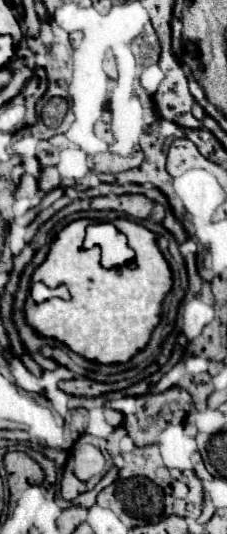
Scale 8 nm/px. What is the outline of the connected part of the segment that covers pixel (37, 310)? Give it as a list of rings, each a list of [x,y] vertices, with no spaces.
[[[125,217],[115,219],[115,227],[127,237],[129,247],[135,247],[135,259],[125,265],[105,269],[99,263],[97,247],[81,247],[87,225],[87,219],[69,223],[53,241],[47,259],[33,273],[33,281],[43,281],[49,287],[65,283],[69,287],[71,301],[35,303],[29,297],[25,303],[25,319],[43,337],[53,337],[65,343],[71,351],[89,361],[105,365],[127,363],[149,343],[153,329],[159,325],[161,303],[173,287],[173,273],[157,247],[155,233]]]

